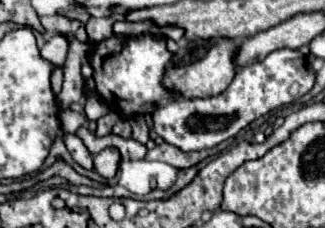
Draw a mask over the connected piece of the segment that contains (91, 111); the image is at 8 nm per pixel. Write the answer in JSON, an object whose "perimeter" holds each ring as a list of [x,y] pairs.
{"perimeter":[[[90,94],[85,103],[85,114],[88,120],[98,120],[102,114],[106,114],[108,108],[106,104],[96,96],[96,94]]]}

